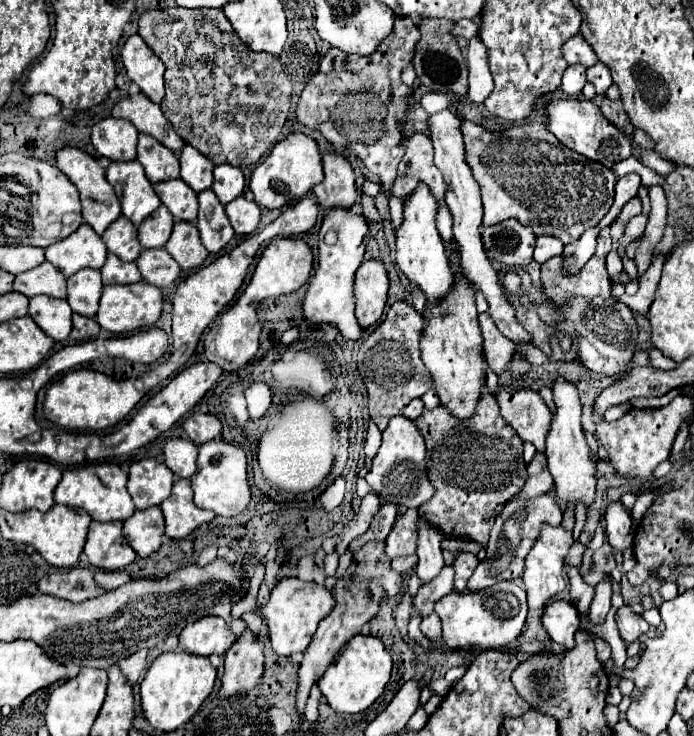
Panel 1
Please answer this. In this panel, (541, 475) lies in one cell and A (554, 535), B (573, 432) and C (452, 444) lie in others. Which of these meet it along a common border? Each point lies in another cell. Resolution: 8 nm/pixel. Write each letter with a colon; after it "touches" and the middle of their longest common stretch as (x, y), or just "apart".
A: apart
B: touches (549, 471)
C: touches (525, 481)

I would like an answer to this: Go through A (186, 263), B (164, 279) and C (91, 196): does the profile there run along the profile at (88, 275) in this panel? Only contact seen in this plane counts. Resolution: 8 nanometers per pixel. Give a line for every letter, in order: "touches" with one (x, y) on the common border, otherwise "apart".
A: apart
B: apart
C: apart

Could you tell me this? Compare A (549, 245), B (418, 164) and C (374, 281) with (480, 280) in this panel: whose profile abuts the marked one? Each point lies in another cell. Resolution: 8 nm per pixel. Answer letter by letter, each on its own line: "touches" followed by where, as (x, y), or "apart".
A: apart
B: touches (436, 165)
C: apart

